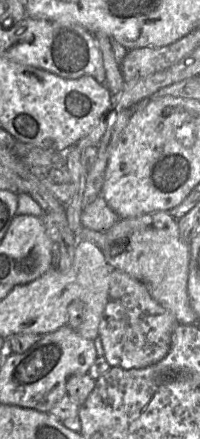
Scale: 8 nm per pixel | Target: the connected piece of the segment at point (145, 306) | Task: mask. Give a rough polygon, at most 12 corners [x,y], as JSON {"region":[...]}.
{"region":[[111,270],[98,331],[111,367],[167,355],[175,316]]}

